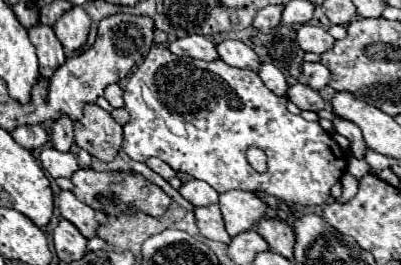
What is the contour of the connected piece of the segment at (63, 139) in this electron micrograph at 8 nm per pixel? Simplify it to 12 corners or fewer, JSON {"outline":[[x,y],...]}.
{"outline":[[61,117],[51,125],[51,143],[57,151],[73,145],[73,121]]}

